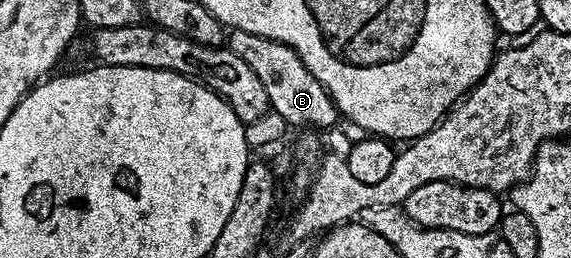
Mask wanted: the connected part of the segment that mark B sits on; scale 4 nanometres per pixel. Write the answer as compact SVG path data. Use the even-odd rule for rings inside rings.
M230 29L227 34L227 48L231 52L235 52L235 56L239 56L243 60L243 64L247 64L247 68L251 68L251 72L255 72L255 76L259 76L259 80L263 80L263 88L267 88L272 113L274 115L277 113L287 125L305 126L301 128L322 132L321 130L339 122L337 106L331 100L327 88L323 88L323 84L319 84L319 80L315 80L315 76L311 76L311 72L307 72L301 57L287 44L276 42L267 36L255 36L255 32Z

